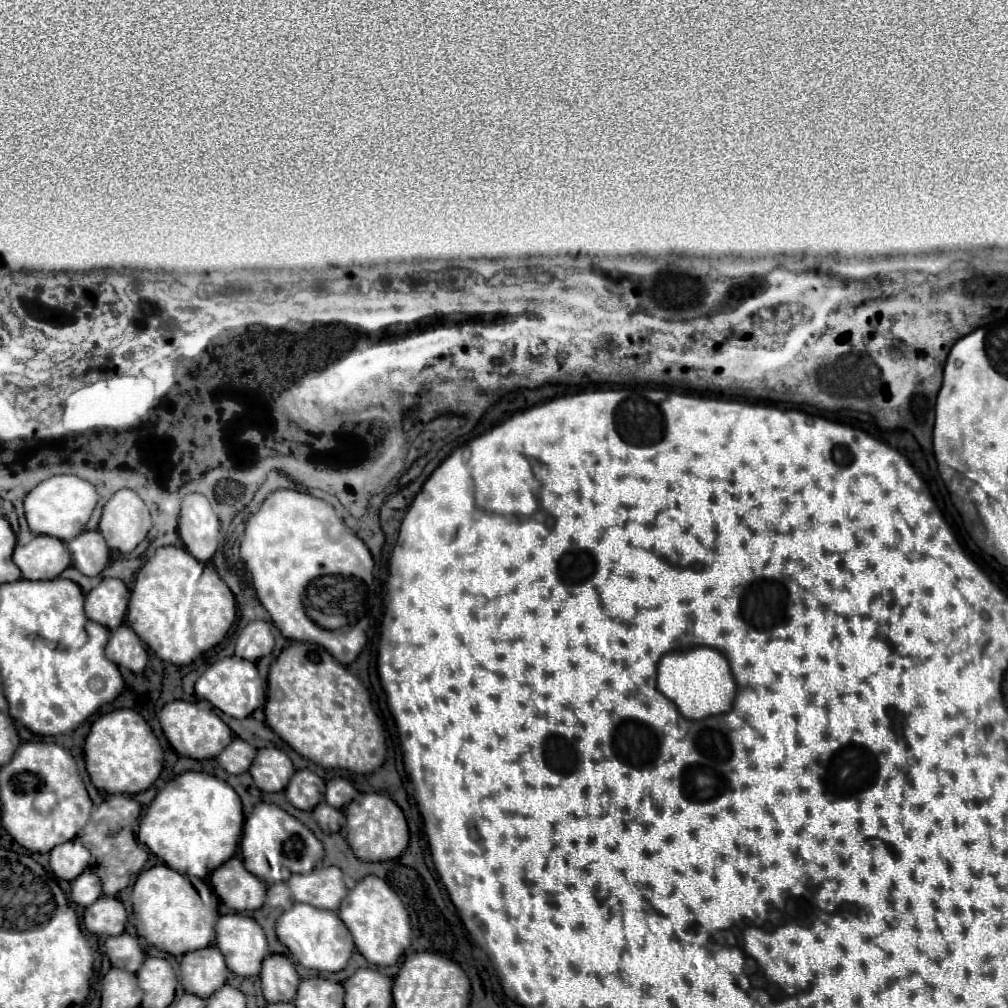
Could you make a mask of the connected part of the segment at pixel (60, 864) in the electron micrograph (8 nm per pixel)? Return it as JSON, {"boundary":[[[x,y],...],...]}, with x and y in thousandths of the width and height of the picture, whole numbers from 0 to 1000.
{"boundary":[[[72,832],[51,842],[49,860],[59,872],[72,874],[88,858],[88,852],[90,852],[90,846],[80,838],[78,832]]]}

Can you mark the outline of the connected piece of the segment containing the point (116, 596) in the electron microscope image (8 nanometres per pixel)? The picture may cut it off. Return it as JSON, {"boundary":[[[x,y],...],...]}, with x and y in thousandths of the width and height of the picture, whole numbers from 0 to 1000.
{"boundary":[[[104,572],[94,584],[84,592],[84,608],[90,616],[104,620],[106,624],[116,624],[126,606],[128,584],[120,574]]]}

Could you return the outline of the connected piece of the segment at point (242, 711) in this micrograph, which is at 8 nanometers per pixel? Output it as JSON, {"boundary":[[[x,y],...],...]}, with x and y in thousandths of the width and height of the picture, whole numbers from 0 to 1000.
{"boundary":[[[223,652],[213,656],[193,678],[193,688],[199,693],[205,693],[209,699],[219,703],[223,709],[241,713],[247,711],[263,693],[263,676],[257,672],[251,656],[241,656],[237,652]]]}

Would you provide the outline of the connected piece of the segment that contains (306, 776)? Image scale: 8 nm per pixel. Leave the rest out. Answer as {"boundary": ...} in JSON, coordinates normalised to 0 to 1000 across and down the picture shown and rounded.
{"boundary":[[[307,763],[295,765],[283,783],[283,789],[289,795],[289,799],[303,805],[309,805],[314,797],[318,797],[320,787],[322,775]]]}

